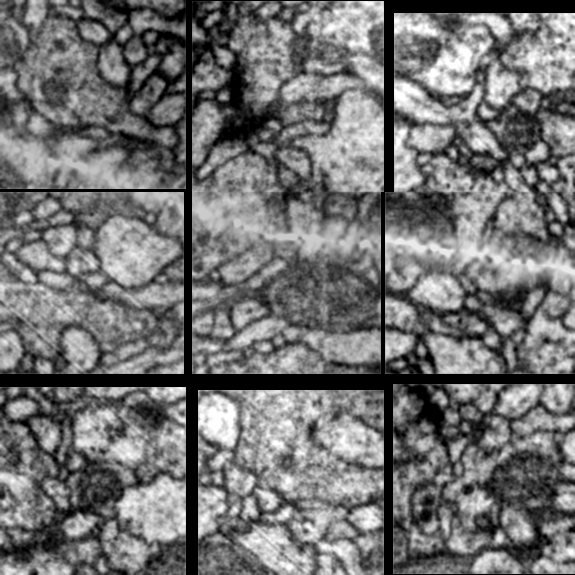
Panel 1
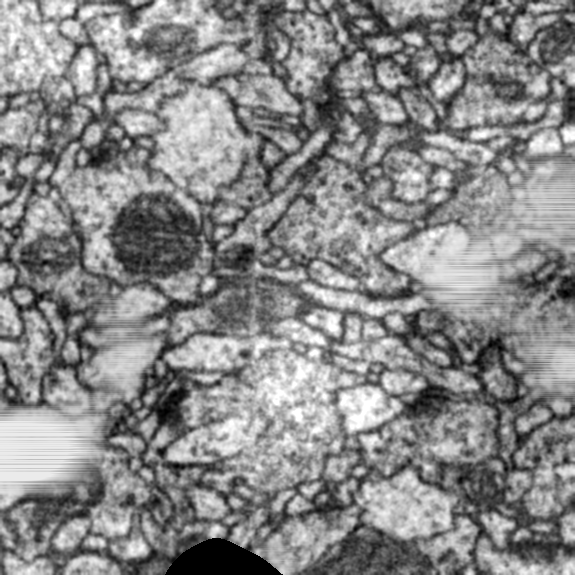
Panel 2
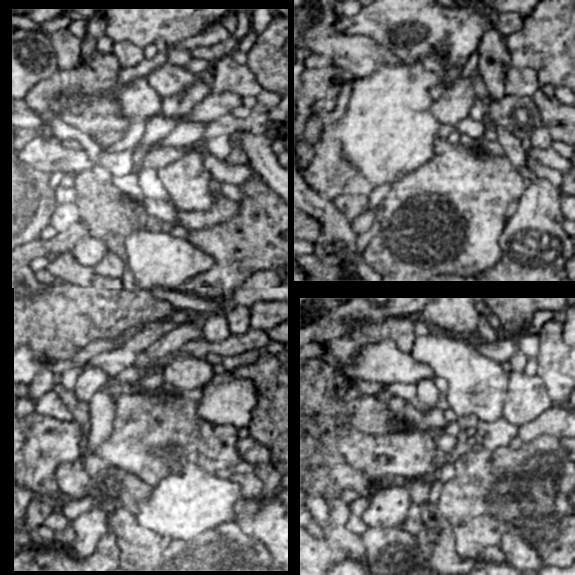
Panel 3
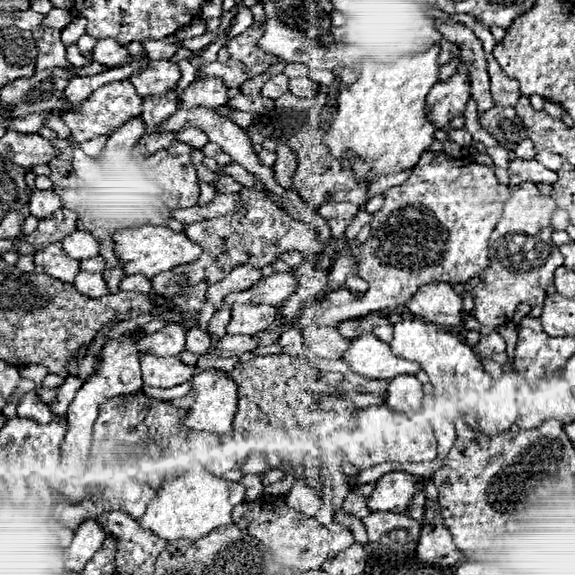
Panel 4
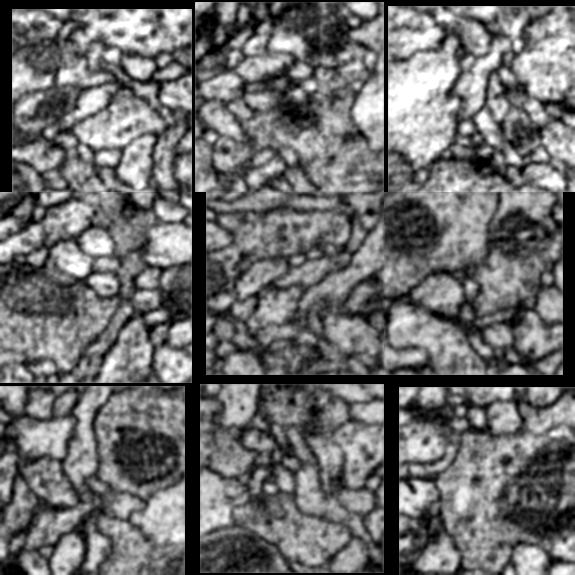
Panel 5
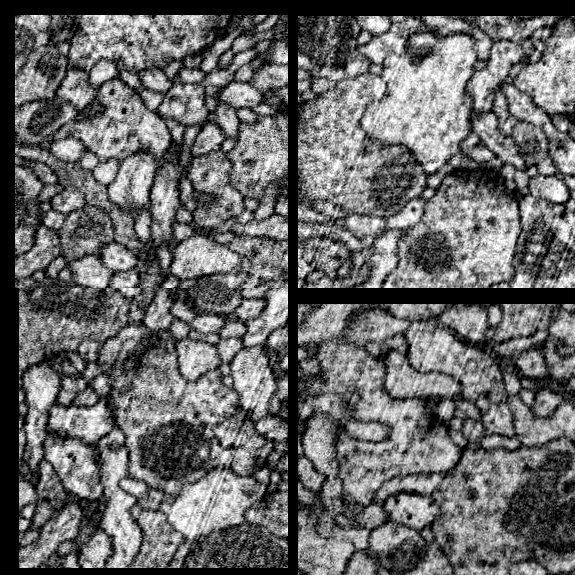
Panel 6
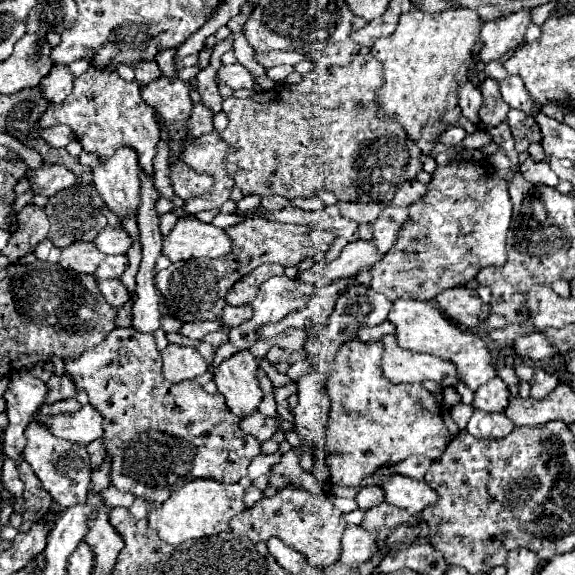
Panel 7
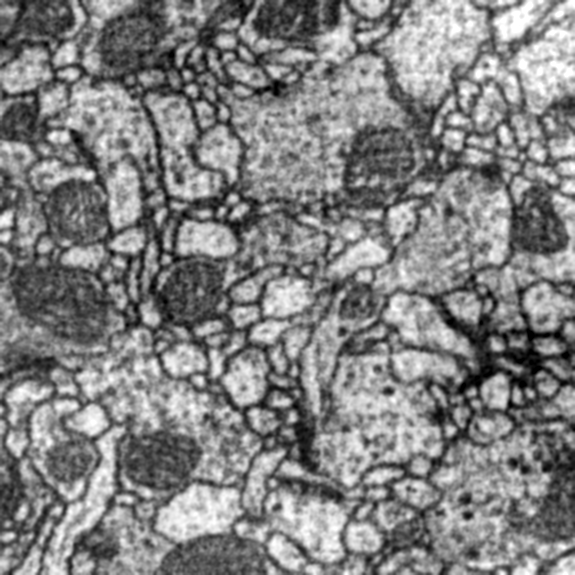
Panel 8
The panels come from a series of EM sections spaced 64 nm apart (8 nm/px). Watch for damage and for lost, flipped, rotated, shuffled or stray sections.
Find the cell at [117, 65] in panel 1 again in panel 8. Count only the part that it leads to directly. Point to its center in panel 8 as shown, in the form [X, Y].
[111, 125]

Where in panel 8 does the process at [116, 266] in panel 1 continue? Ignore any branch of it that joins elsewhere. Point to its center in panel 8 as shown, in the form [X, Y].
[217, 239]

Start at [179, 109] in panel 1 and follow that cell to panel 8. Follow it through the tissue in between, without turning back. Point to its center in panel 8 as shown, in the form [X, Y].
[253, 75]

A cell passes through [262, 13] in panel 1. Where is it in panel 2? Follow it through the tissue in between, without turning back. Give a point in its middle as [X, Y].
[296, 3]

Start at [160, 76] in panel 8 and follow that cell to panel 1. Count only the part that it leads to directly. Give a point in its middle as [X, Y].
[96, 33]

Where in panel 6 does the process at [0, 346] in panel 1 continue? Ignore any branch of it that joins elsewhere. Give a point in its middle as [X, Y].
[42, 382]

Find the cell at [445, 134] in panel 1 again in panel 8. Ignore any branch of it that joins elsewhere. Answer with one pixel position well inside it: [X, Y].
[513, 24]

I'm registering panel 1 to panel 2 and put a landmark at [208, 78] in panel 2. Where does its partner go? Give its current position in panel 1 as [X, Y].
[360, 77]

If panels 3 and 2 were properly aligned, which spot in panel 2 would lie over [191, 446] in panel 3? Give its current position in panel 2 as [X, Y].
[396, 450]

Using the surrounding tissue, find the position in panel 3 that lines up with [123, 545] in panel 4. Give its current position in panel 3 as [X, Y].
[127, 543]

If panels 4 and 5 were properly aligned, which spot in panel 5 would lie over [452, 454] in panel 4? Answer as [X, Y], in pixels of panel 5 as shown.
[458, 459]

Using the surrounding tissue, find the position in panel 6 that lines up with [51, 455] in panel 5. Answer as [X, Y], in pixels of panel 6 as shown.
[77, 446]

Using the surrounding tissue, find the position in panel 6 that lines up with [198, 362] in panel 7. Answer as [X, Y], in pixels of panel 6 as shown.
[217, 355]

